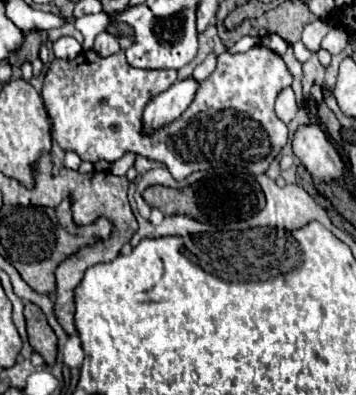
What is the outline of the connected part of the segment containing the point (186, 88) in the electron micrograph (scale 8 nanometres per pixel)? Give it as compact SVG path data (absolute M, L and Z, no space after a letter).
M189 77L185 81L177 81L167 91L153 97L143 111L143 133L151 135L157 129L179 119L193 101L197 87L199 83Z

